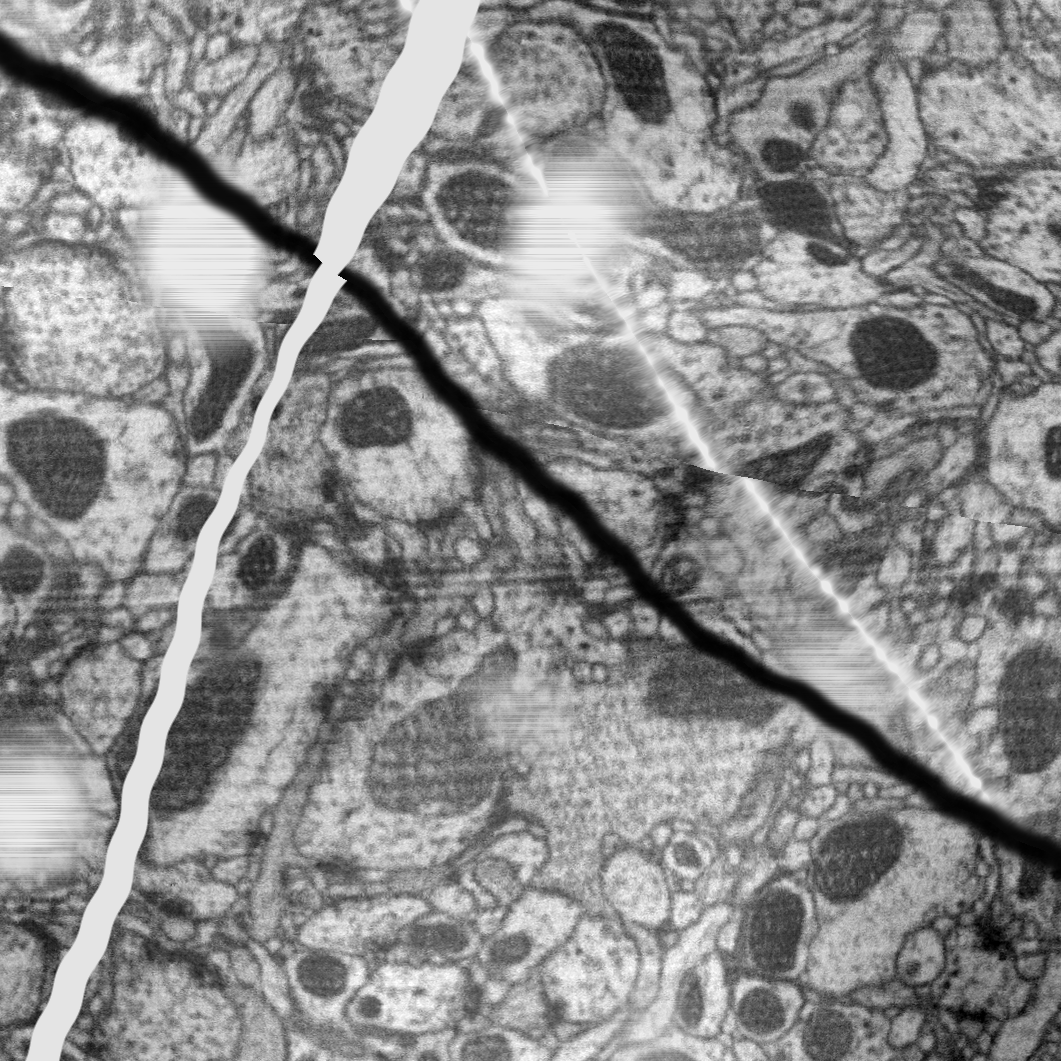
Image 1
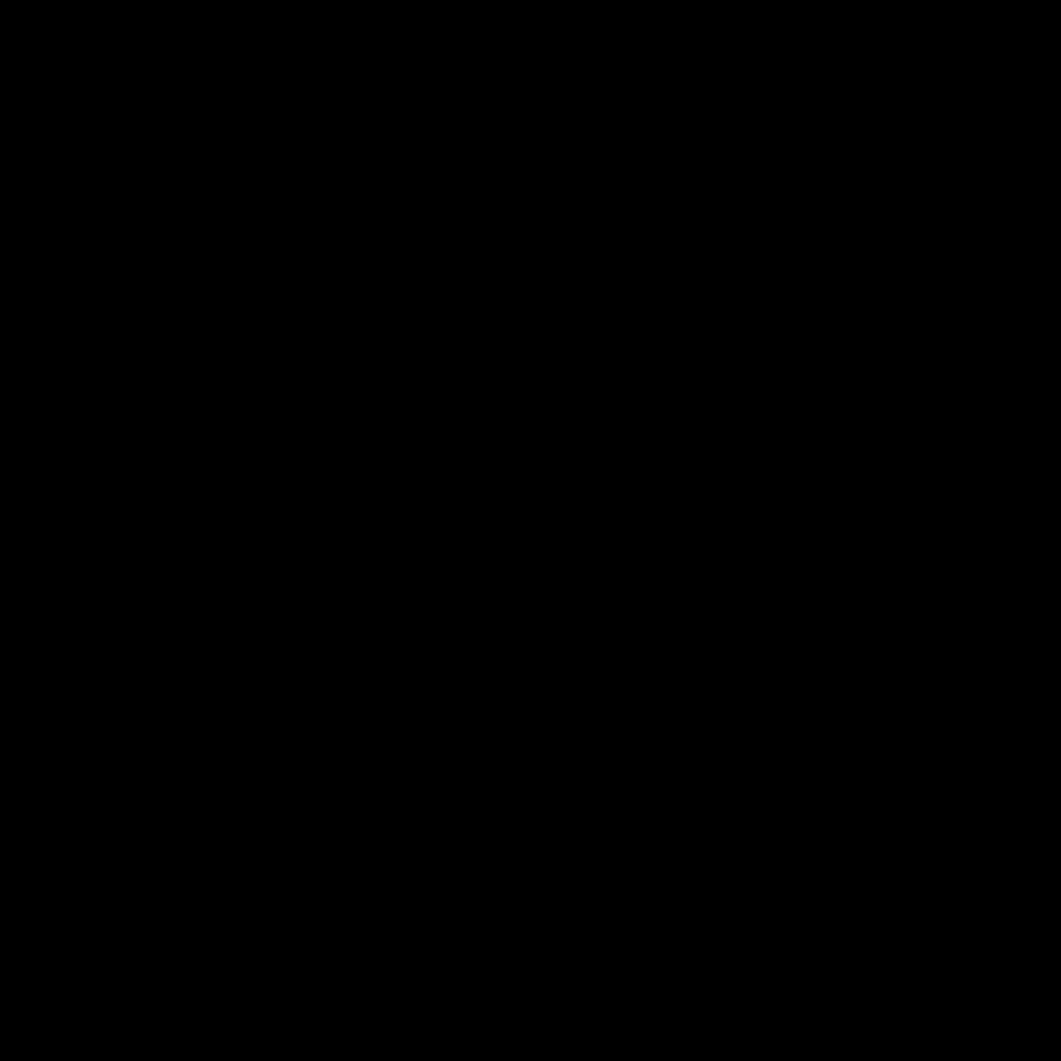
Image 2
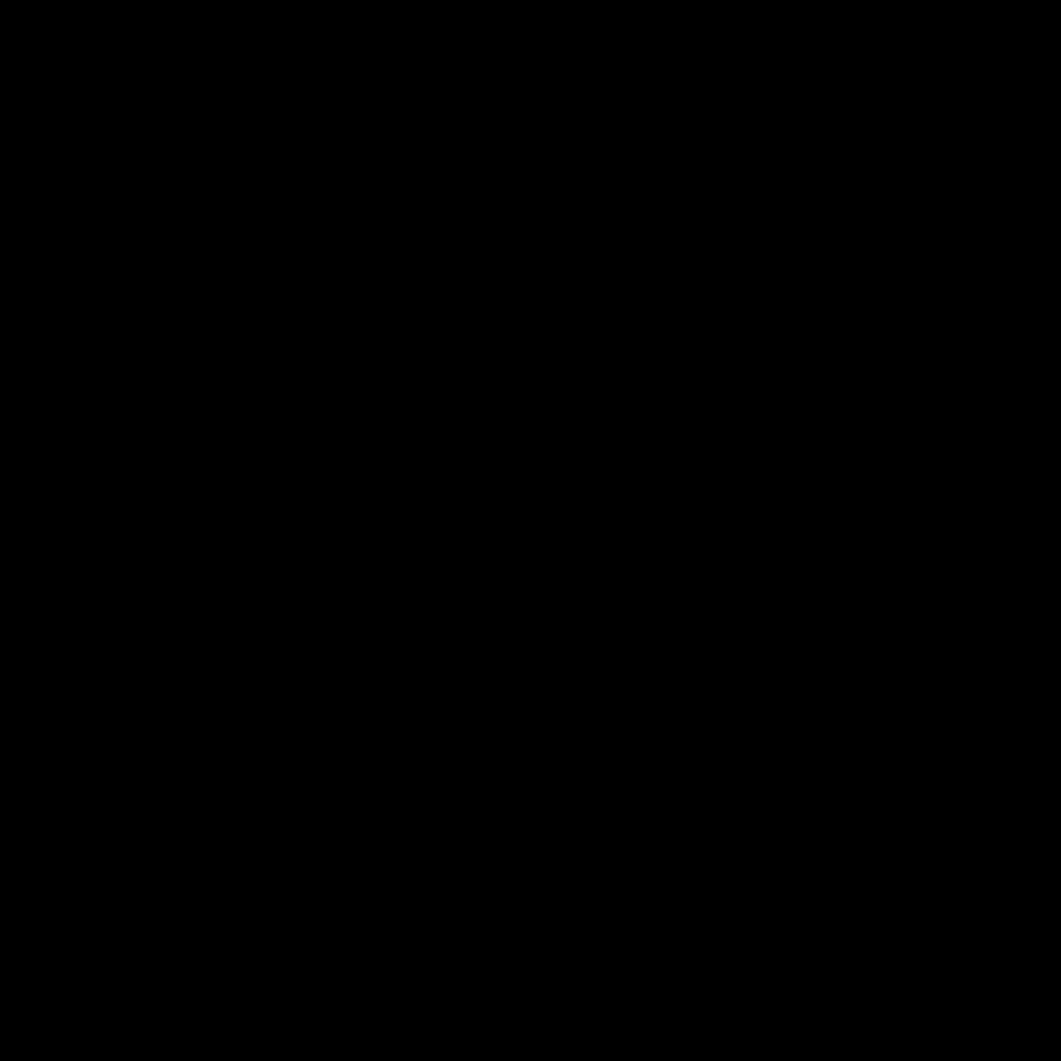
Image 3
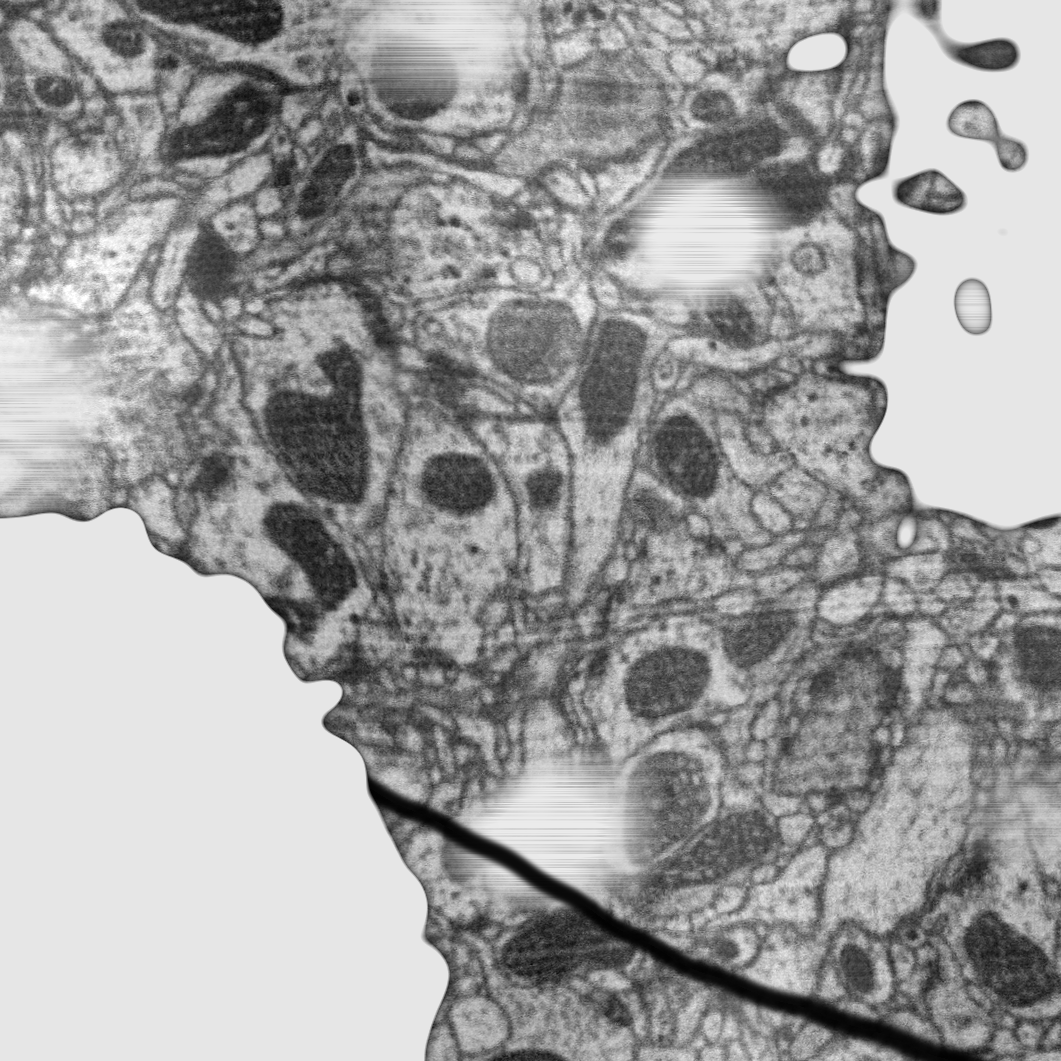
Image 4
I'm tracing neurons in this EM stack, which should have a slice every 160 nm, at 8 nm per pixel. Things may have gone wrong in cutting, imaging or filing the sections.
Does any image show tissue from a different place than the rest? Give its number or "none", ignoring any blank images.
none

